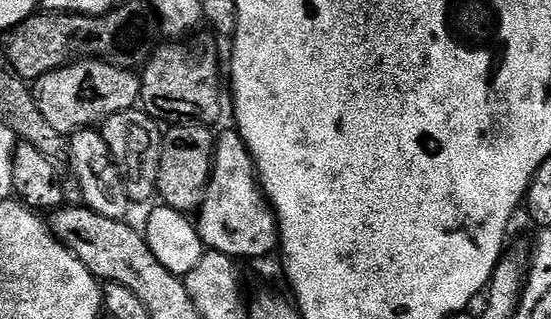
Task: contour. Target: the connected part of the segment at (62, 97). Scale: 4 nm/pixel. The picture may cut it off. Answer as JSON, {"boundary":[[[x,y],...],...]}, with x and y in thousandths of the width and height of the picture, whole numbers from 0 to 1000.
{"boundary":[[[154,188],[131,194],[109,219],[76,238],[62,260],[62,292],[65,326],[85,386],[102,401],[109,420],[129,426],[142,408],[167,401],[187,386],[189,373],[214,351],[241,342],[254,317],[254,245],[241,223],[223,219],[220,207],[201,207],[198,194]]]}

